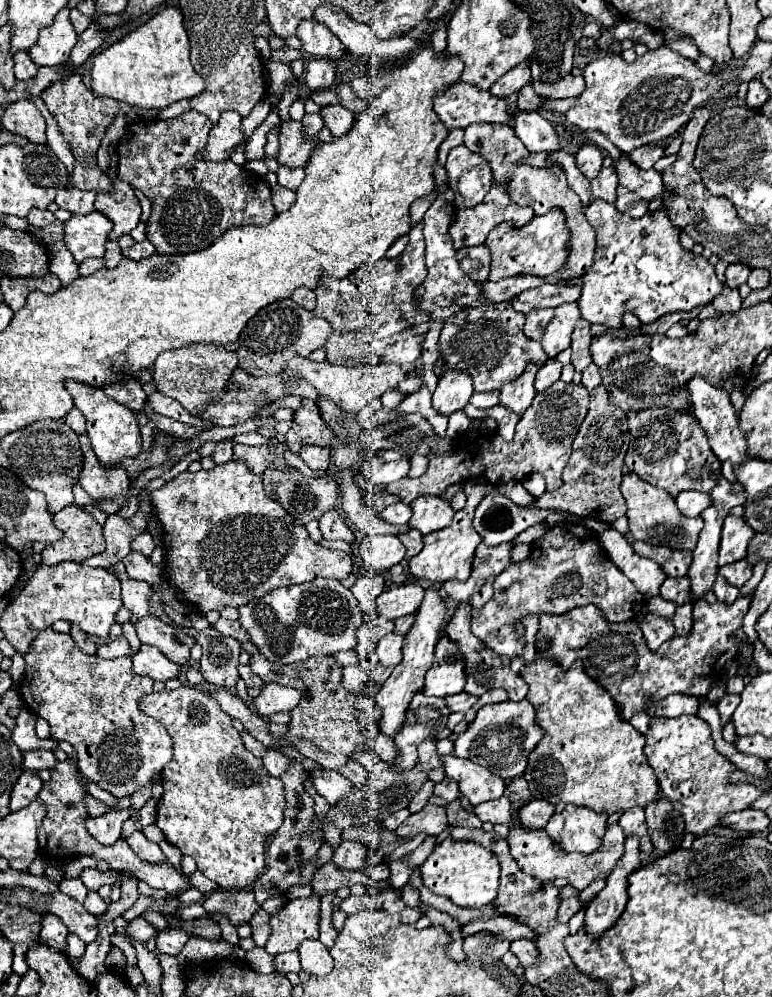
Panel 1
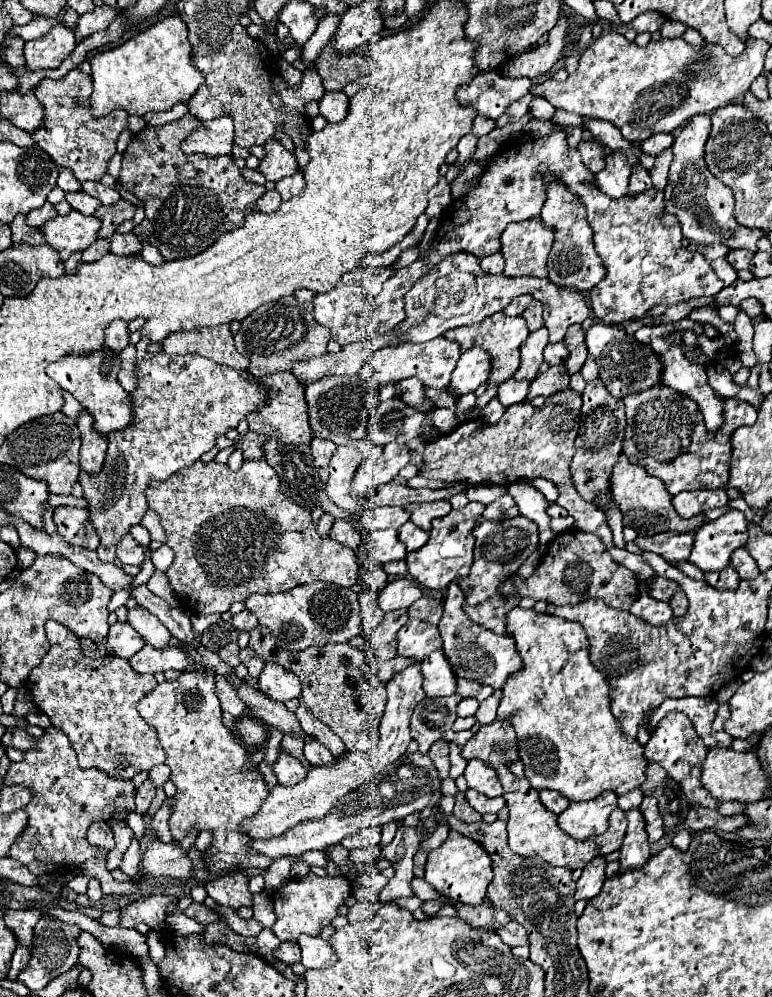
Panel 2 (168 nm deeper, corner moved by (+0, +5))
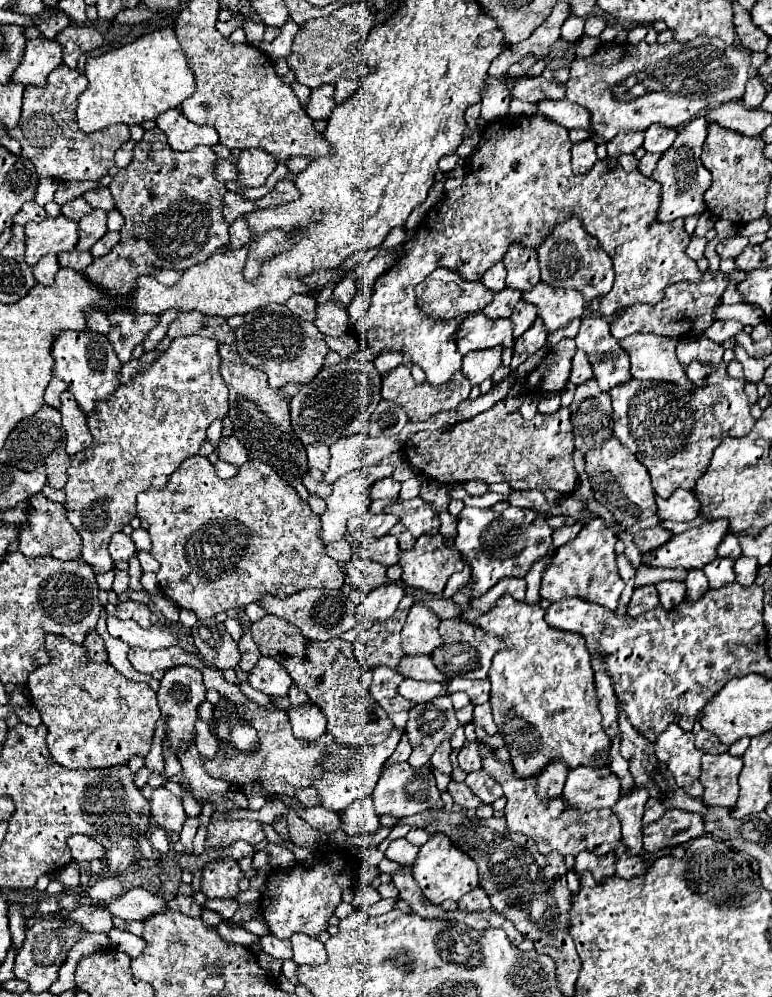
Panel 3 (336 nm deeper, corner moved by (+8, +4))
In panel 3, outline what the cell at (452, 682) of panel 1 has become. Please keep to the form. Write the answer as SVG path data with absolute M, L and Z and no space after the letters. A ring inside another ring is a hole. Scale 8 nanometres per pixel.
M405 678L405 680L399 684L397 692L399 692L403 698L411 700L413 704L419 704L419 702L429 702L429 700L433 700L435 696L443 694L443 686L441 686L439 682L419 682L419 680Z

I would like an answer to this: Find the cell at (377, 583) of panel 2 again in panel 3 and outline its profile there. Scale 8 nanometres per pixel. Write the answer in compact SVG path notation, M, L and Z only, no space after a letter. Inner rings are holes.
M357 558L351 560L347 566L347 578L349 584L361 592L369 592L375 590L377 586L387 582L387 568L377 564L377 562L365 562L365 558Z

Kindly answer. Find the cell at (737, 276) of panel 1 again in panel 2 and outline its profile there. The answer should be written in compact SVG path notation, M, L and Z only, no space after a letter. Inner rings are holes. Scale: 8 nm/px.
M733 249L727 253L727 261L737 269L749 269L751 265L751 259L753 259L753 253L751 251L743 251L743 249Z

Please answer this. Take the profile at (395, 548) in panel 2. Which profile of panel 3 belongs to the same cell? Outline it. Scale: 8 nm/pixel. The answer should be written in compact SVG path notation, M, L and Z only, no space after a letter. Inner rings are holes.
M387 534L383 538L377 538L369 548L369 558L373 562L379 562L383 566L393 566L399 562L399 544L397 538Z

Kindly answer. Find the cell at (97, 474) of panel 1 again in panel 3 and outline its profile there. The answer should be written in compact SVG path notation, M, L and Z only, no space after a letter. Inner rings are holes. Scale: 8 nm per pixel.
M67 390L61 394L59 412L61 412L63 428L67 432L67 454L75 454L79 450L85 450L87 446L91 446L93 438L89 434L85 414L77 406L77 400L73 398L73 394L69 394Z

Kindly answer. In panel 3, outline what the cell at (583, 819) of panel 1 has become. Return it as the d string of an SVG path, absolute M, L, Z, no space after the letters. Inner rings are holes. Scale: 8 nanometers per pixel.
M579 766L577 770L569 770L563 798L581 812L611 808L621 798L619 778L609 768Z

